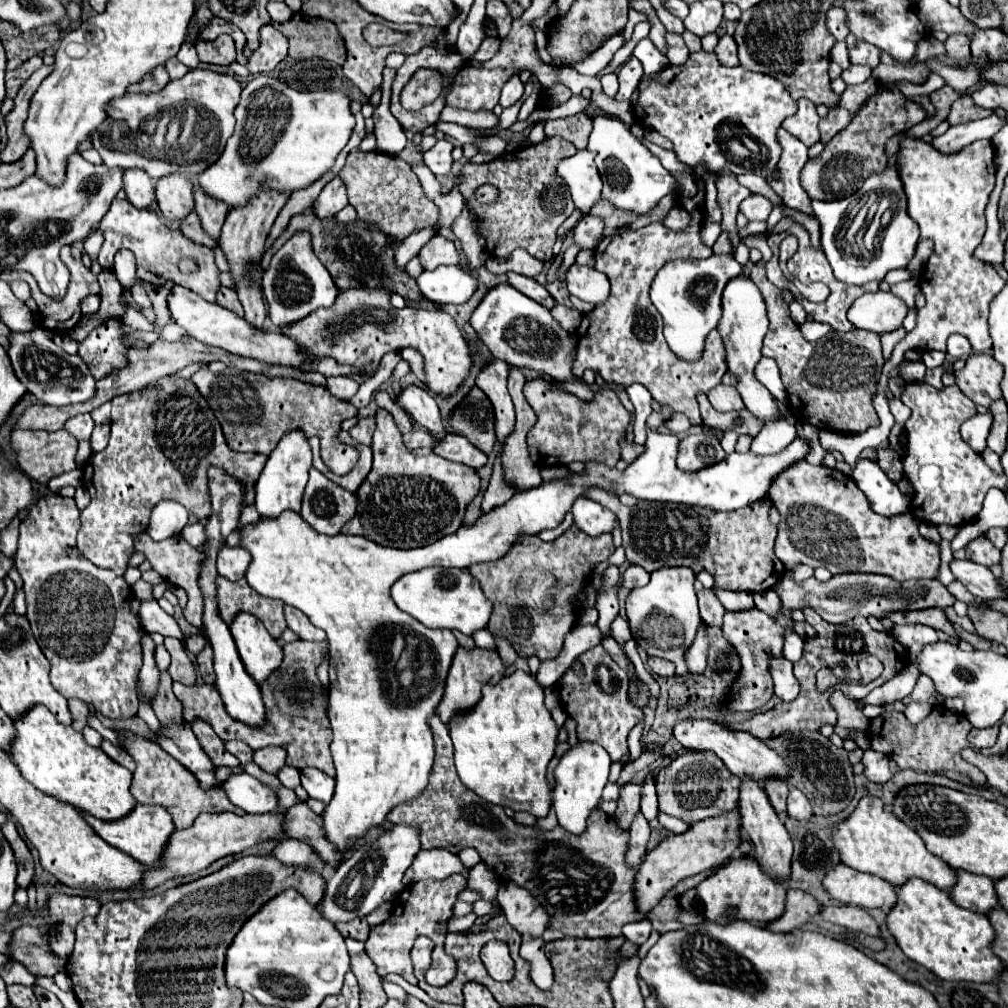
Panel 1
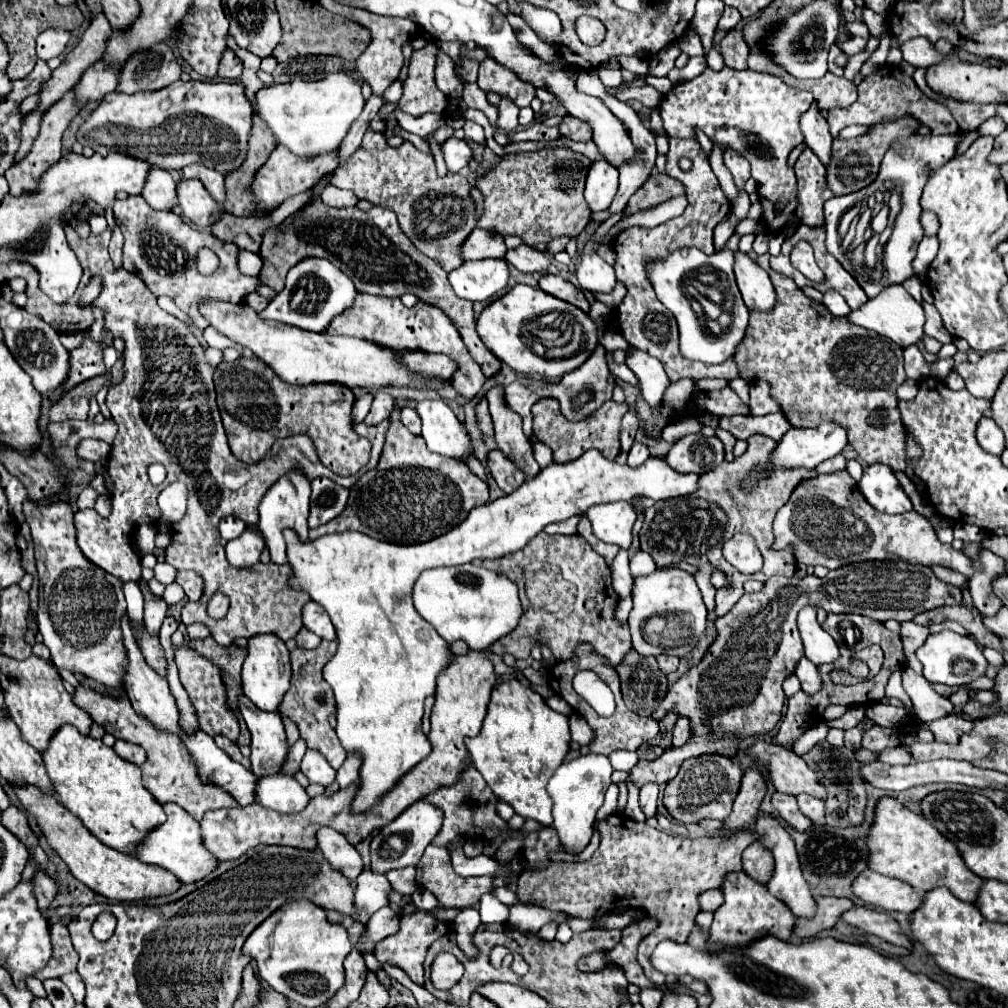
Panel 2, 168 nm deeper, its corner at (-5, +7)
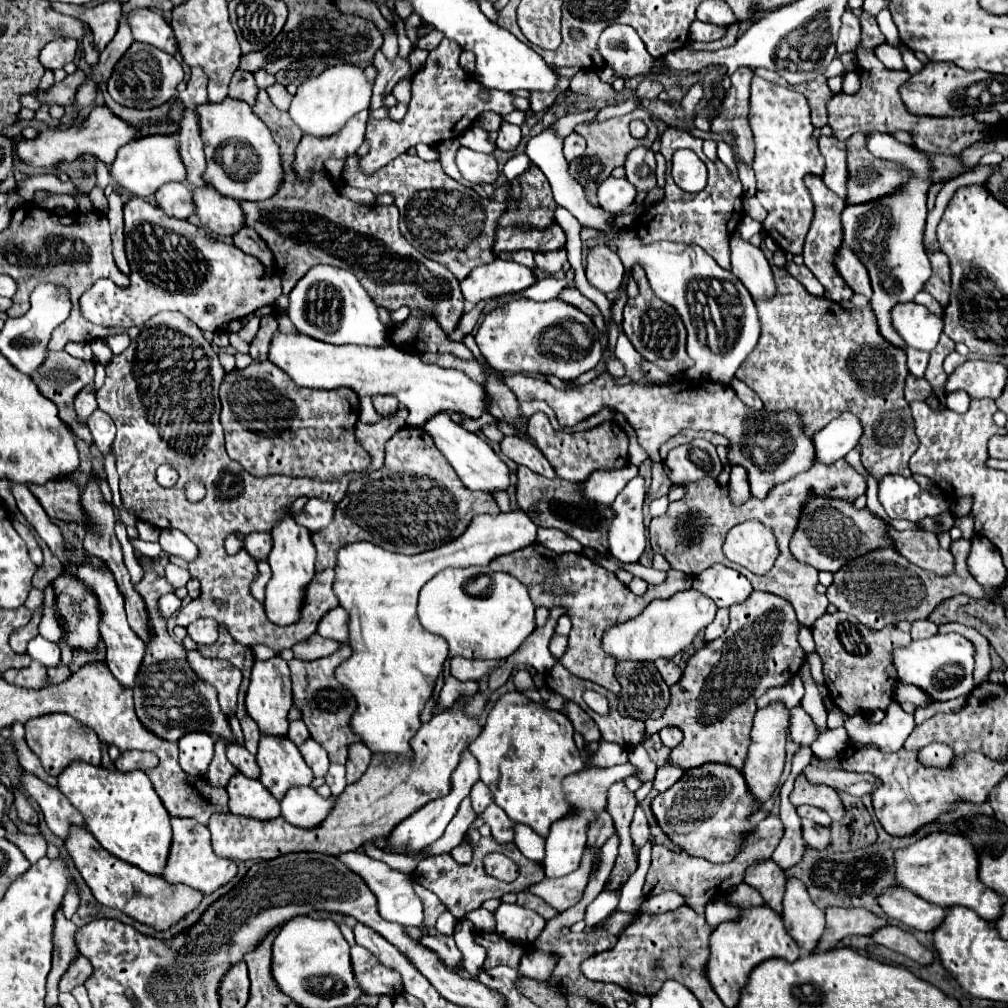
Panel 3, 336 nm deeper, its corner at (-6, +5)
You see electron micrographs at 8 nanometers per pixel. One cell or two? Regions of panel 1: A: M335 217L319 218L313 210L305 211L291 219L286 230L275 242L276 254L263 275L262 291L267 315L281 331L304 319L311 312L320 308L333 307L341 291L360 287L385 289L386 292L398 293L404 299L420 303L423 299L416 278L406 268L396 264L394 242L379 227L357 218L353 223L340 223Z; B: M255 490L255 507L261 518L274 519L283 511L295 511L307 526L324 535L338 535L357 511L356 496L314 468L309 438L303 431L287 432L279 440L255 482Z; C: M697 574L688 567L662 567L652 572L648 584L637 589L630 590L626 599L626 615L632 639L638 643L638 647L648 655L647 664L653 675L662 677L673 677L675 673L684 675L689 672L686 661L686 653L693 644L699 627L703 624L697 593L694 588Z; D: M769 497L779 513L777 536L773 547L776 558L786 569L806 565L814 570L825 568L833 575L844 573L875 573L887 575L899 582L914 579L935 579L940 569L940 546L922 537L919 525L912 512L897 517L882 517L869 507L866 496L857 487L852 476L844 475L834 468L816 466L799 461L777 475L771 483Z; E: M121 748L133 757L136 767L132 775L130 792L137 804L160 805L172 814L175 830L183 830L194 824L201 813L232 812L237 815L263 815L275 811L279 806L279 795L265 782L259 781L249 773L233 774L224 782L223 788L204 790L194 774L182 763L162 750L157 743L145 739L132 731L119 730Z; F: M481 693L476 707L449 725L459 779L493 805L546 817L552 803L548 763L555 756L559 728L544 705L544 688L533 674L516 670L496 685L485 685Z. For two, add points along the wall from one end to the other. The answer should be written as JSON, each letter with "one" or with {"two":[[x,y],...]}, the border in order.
{"A":{"two":[[278,251],[296,232],[306,232],[310,236],[311,249],[315,256],[340,291]]},"B":{"two":[[313,466],[308,471],[308,480],[301,498],[299,514]]},"C":{"two":[[649,657],[655,656],[669,660],[673,664],[675,672]]},"D":"one","E":{"two":[[223,788],[222,790],[227,798],[245,813]]},"F":"one"}

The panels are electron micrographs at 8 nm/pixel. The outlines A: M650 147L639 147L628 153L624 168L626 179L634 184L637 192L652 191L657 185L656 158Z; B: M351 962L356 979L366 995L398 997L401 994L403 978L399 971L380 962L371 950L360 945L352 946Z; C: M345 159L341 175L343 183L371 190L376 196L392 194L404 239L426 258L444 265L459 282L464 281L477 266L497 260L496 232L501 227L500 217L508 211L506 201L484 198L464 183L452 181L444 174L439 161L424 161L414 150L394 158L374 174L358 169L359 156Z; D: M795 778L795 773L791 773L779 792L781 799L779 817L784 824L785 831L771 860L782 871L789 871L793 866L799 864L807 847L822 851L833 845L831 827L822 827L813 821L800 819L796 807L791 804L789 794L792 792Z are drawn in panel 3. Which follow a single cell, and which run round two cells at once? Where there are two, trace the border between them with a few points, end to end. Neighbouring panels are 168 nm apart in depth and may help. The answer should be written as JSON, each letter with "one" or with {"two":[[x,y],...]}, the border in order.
{"A":"one","B":"one","C":"one","D":{"two":[[801,819],[802,837],[807,846]]}}

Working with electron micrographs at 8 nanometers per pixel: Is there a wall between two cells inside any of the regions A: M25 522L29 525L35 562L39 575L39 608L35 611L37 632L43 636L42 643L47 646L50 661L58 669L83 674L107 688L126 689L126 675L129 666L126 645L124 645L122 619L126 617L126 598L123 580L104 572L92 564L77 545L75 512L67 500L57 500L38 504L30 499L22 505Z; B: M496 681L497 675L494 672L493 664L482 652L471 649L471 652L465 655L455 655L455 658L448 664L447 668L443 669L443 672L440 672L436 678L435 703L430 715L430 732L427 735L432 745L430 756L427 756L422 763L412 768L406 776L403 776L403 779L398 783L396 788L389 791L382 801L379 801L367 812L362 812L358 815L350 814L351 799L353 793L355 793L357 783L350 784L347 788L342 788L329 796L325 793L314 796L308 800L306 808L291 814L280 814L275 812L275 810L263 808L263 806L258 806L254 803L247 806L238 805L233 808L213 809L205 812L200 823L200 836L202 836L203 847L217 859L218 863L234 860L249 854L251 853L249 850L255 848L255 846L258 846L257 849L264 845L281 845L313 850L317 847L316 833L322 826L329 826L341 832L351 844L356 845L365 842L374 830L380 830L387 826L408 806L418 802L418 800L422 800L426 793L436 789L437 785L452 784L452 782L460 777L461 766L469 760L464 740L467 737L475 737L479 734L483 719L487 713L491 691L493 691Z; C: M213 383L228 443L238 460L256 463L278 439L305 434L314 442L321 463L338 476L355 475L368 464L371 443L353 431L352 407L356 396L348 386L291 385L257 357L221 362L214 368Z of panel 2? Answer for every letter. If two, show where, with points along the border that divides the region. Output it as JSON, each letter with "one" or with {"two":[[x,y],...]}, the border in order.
{"A":"one","B":"one","C":"one"}

